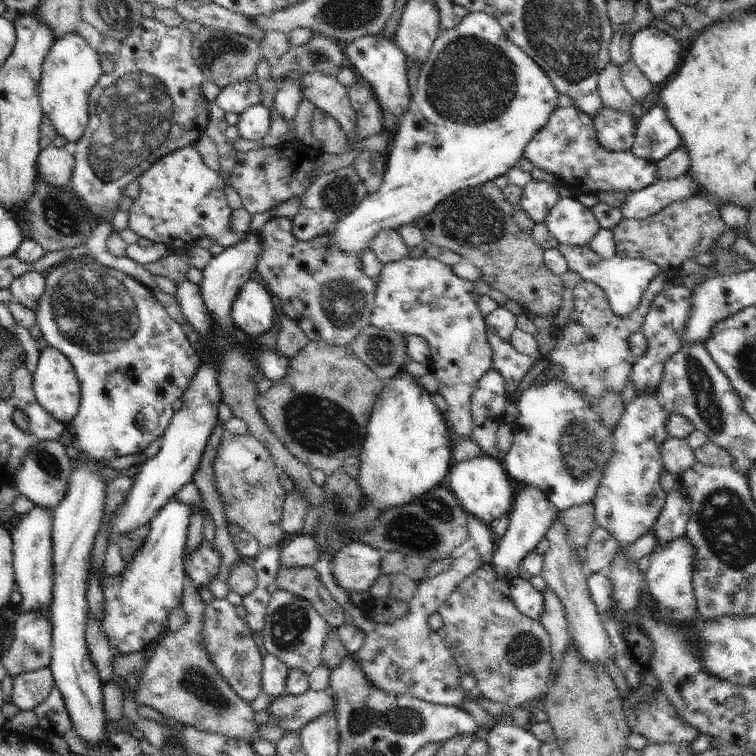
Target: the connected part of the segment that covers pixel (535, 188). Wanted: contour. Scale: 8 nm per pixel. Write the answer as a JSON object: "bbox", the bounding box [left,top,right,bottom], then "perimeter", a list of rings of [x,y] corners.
{"bbox":[518,180,560,223],"perimeter":[[[532,180],[524,187],[518,206],[536,223],[545,222],[552,207],[560,200],[557,188],[544,181]]]}

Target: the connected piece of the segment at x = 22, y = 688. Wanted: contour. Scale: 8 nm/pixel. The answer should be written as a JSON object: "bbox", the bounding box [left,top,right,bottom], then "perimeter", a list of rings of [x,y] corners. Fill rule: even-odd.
{"bbox":[11,666,55,711],"perimeter":[[[49,666],[18,675],[13,680],[11,702],[20,711],[33,711],[48,698],[54,687],[55,680]]]}

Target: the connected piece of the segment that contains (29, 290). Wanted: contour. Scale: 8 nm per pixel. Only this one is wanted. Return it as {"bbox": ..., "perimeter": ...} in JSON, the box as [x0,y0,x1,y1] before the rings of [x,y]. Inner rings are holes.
{"bbox":[9,266,45,311],"perimeter":[[[37,266],[35,270],[16,277],[9,290],[15,302],[36,311],[39,298],[45,291],[45,274],[40,273]]]}

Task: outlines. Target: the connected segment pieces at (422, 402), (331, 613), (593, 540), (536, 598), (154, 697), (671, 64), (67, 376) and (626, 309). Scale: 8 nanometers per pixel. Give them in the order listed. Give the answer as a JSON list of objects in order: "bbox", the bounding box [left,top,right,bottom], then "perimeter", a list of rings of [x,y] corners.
[{"bbox":[358,369,452,511],"perimeter":[[[402,369],[387,381],[383,391],[376,397],[370,420],[367,424],[367,437],[360,451],[358,482],[369,502],[384,511],[395,506],[404,506],[417,496],[430,492],[435,486],[445,483],[451,468],[452,438],[449,424],[444,414],[434,404],[432,395],[416,379]]]},{"bbox":[277,567,345,629],"perimeter":[[[279,567],[277,586],[304,597],[320,613],[327,623],[336,629],[345,623],[345,612],[338,606],[336,600],[318,572],[312,567]]]},{"bbox":[583,527,622,577],"perimeter":[[[598,527],[590,536],[583,557],[583,573],[589,577],[598,571],[606,571],[622,545],[606,530]]]},{"bbox":[510,575,545,620],"perimeter":[[[520,575],[512,579],[510,585],[511,597],[518,610],[534,620],[539,620],[545,609],[543,594],[536,590],[530,581],[524,580]]]},{"bbox":[130,579,260,743],"perimeter":[[[185,579],[179,606],[185,612],[187,623],[157,644],[155,653],[139,674],[137,692],[130,691],[130,695],[138,705],[153,708],[167,719],[193,726],[200,731],[254,743],[259,739],[260,727],[254,723],[256,712],[224,680],[205,647],[203,626],[207,604],[201,599],[199,589],[193,580]]]},{"bbox":[631,25,682,84],"perimeter":[[[648,25],[631,40],[631,59],[653,84],[662,84],[682,64],[682,44],[672,35]]]},{"bbox":[33,346,81,426],"perimeter":[[[50,346],[41,350],[33,374],[33,391],[36,400],[44,407],[45,411],[48,411],[61,423],[70,426],[70,422],[76,416],[81,403],[81,386],[76,371],[67,356]]]},{"bbox":[557,243,659,317],"perimeter":[[[559,243],[557,249],[565,256],[568,268],[578,272],[584,281],[592,281],[604,289],[611,309],[621,317],[638,308],[642,295],[659,268],[647,258],[621,258],[615,256],[610,260],[600,258],[588,245],[576,246]]]}]

